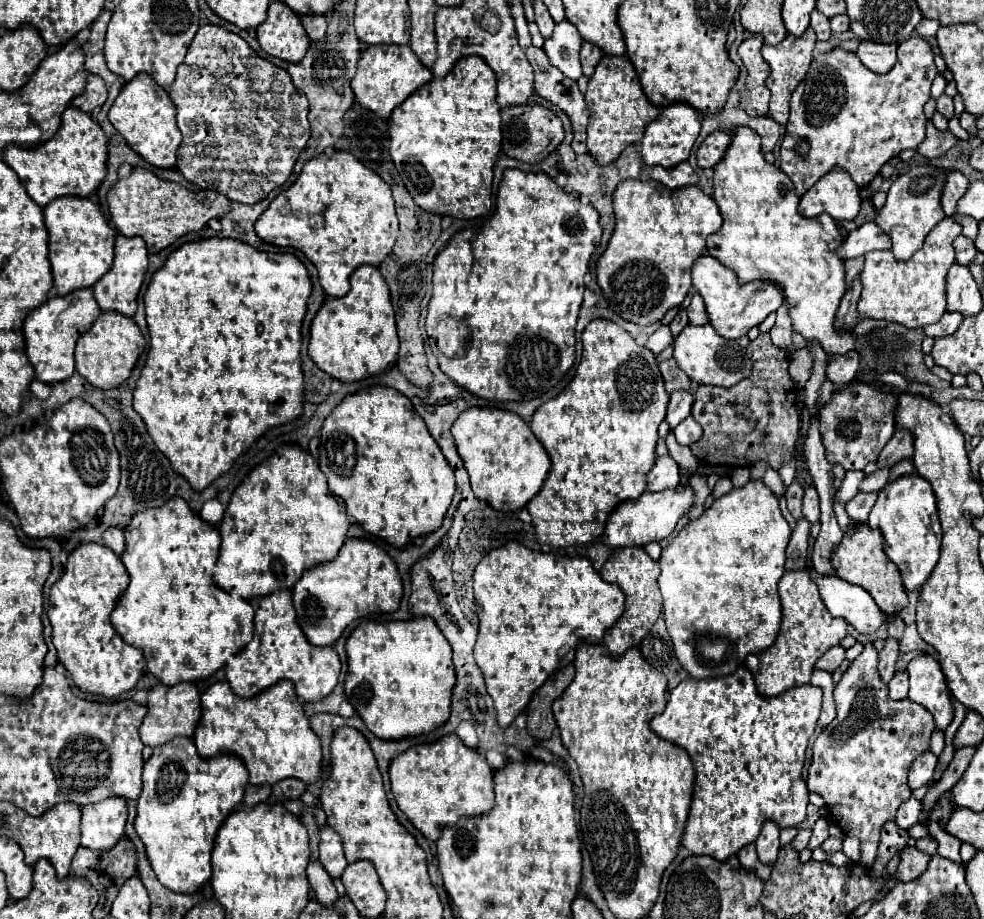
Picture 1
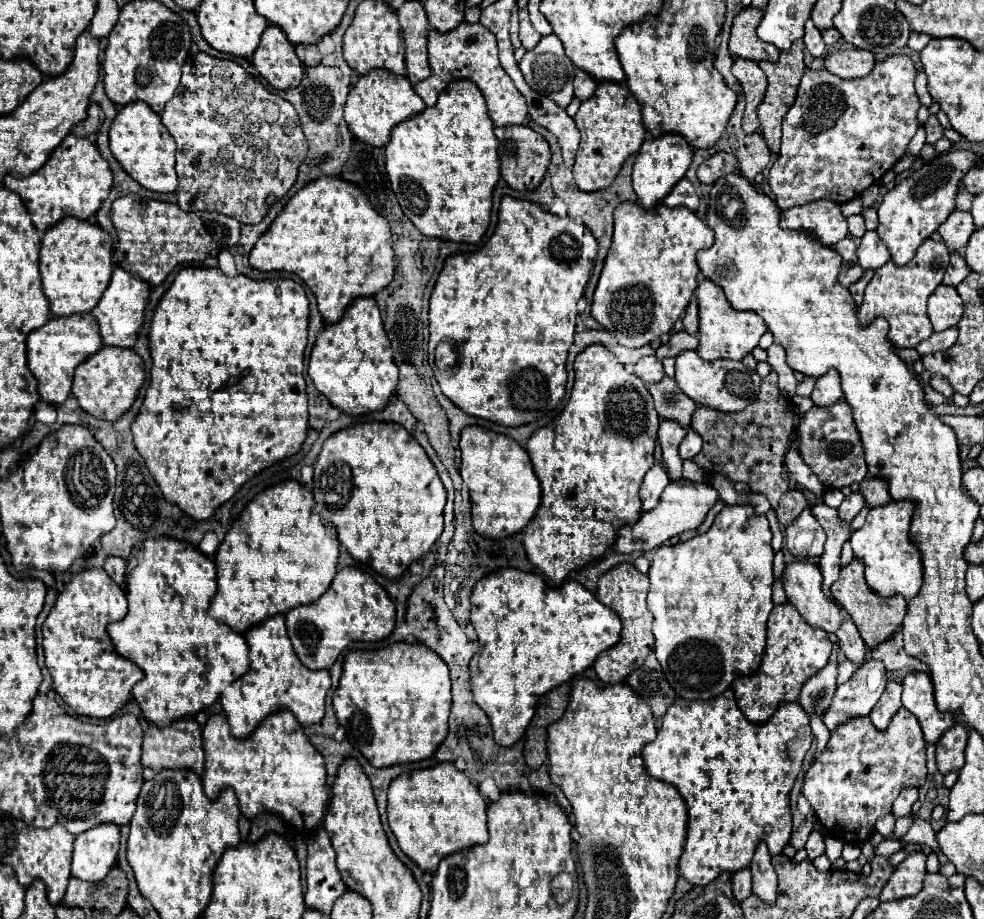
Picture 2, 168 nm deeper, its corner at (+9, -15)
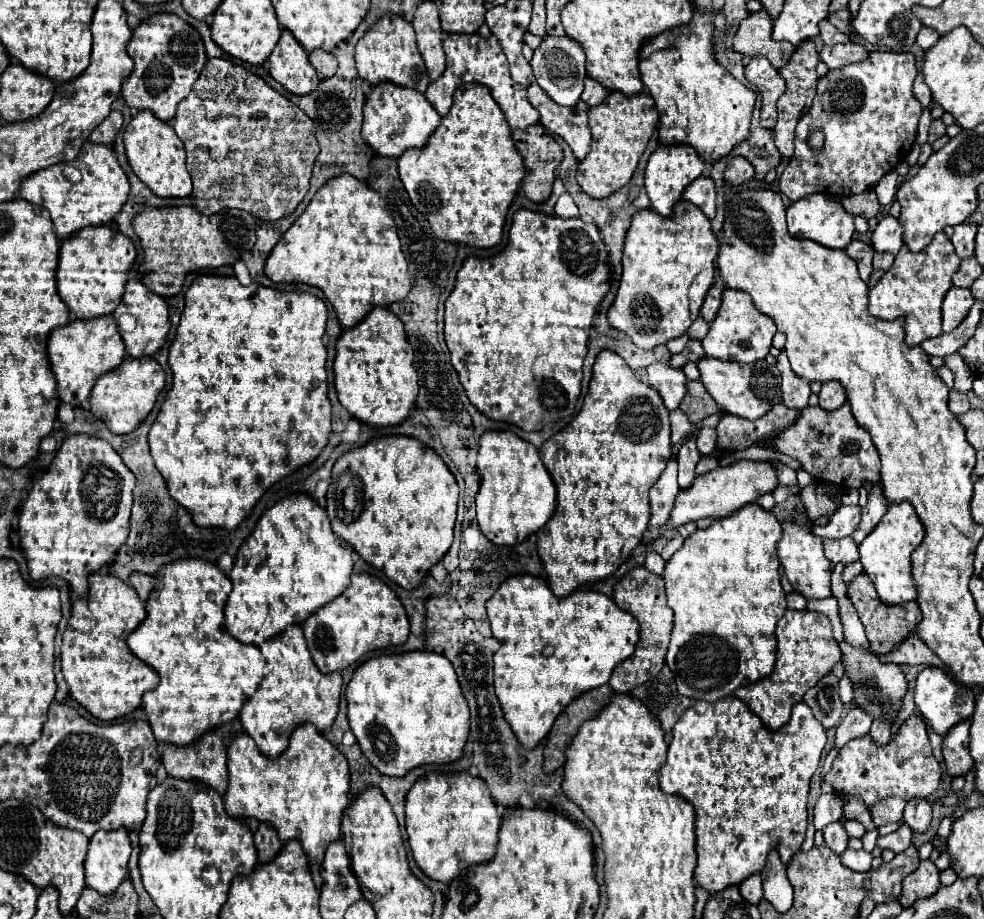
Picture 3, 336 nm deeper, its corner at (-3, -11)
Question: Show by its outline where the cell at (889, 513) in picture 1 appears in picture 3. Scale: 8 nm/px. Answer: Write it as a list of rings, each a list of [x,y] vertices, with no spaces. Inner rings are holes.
[[[900,502],[900,504],[890,504],[878,526],[864,538],[864,542],[858,546],[860,550],[860,562],[868,578],[874,582],[874,588],[878,592],[878,598],[884,604],[904,604],[914,600],[916,588],[912,582],[912,562],[910,556],[912,552],[922,544],[924,540],[924,526],[918,520],[914,508],[910,502]]]

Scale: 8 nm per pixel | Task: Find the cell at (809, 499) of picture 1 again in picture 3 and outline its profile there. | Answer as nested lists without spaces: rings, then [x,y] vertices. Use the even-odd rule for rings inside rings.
[[[850,536],[842,540],[824,540],[824,552],[832,564],[848,566],[860,558],[858,546],[854,544],[854,540],[850,540]]]

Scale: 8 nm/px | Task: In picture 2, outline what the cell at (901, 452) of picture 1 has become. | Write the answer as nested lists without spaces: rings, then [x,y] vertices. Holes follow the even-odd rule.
[[[872,476],[868,480],[860,482],[860,492],[864,494],[868,506],[878,506],[878,504],[886,504],[892,500],[890,492],[888,492],[888,482],[882,480],[880,476]]]

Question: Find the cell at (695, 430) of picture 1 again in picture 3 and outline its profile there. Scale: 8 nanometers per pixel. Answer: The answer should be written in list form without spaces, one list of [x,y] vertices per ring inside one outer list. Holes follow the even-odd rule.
[[[702,428],[696,438],[700,454],[710,454],[716,448],[716,428]]]

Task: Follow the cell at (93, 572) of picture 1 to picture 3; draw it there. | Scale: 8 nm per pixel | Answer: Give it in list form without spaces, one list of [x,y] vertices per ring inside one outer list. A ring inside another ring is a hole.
[[[96,572],[88,578],[88,584],[90,584],[88,598],[76,600],[72,604],[72,618],[68,622],[68,628],[62,640],[62,672],[68,682],[70,694],[76,698],[78,704],[82,704],[88,710],[90,716],[98,720],[116,720],[134,712],[140,706],[142,694],[148,690],[154,690],[160,682],[158,674],[148,664],[138,660],[126,644],[128,634],[134,632],[144,622],[146,604],[138,598],[138,594],[134,592],[134,588],[130,588],[128,582],[116,580],[116,576],[112,574]]]

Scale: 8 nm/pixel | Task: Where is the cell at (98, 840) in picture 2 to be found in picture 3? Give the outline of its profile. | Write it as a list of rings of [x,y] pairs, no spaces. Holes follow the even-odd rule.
[[[120,828],[114,832],[96,832],[90,838],[88,856],[84,862],[86,886],[102,896],[110,896],[128,878],[130,858],[128,830]]]

